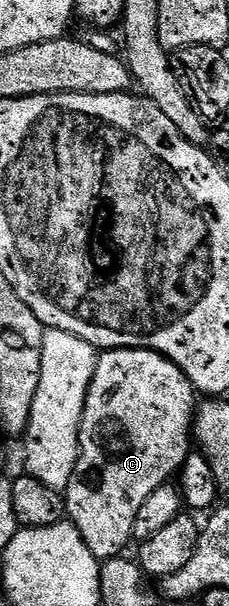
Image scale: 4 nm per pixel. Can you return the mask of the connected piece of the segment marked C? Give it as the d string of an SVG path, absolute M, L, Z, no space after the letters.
M105 350L97 357L94 380L90 384L90 392L86 396L84 415L80 425L80 455L76 461L68 489L63 491L67 521L78 528L82 540L86 540L86 548L90 548L90 552L96 559L118 558L125 553L124 549L127 548L128 542L133 541L132 529L134 528L134 516L138 516L138 508L142 508L142 503L150 497L150 492L154 492L169 480L175 479L184 469L184 461L188 459L194 446L194 415L197 409L197 391L193 390L192 382L169 358L155 354L152 350Z

